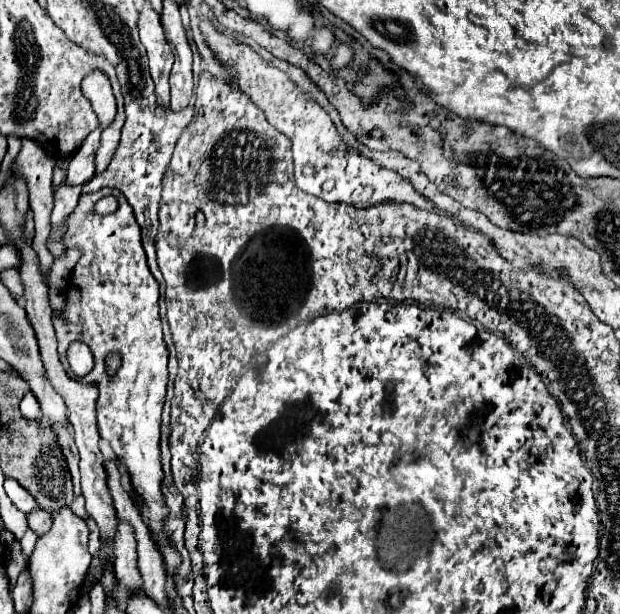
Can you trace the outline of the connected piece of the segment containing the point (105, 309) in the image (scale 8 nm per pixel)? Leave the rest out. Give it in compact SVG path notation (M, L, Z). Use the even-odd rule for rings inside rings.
M103 188L95 194L83 194L79 206L65 220L63 234L65 248L79 248L81 256L73 268L65 288L65 308L53 314L53 326L59 340L59 356L65 372L79 382L97 382L97 424L101 438L109 440L119 462L127 466L131 484L135 492L143 498L141 516L151 528L153 538L157 538L161 554L165 558L167 574L173 576L179 568L179 554L169 544L163 518L167 508L163 504L161 492L161 458L159 458L159 426L161 412L167 394L167 344L163 340L163 328L159 318L159 286L149 272L145 250L141 246L141 230L135 222L131 206L125 196L115 188ZM115 196L119 208L107 216L95 216L91 206L103 198ZM73 340L89 344L95 366L87 376L77 376L67 364L67 346ZM117 352L121 356L119 370L109 376L107 356Z

